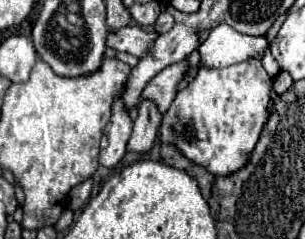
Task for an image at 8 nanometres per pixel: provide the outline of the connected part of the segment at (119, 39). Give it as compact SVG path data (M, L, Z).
M137 25L135 27L121 27L117 31L107 33L107 47L131 53L135 57L143 57L147 53L147 47L155 41L157 33L145 33Z

